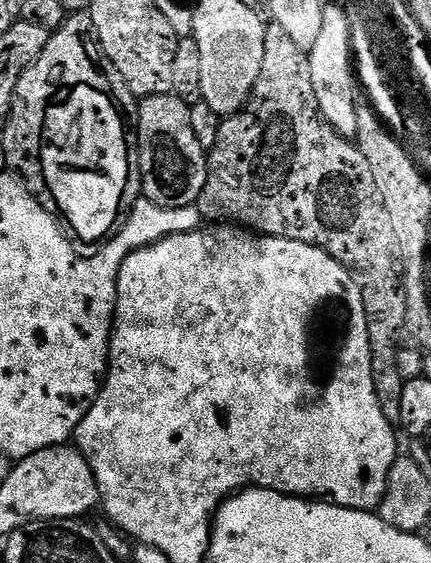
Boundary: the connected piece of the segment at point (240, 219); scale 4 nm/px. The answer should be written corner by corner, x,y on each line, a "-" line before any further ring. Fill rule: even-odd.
275,23
265,28
262,71
248,102
240,112
219,123
216,142
210,145
208,153
206,187
202,187
198,202
201,218
208,223
235,223
260,235
317,245
352,274
366,311
378,407
382,407
382,415
388,421
399,422
406,378
398,371
398,351
402,345
400,332
401,335
405,332
408,320
406,279
410,275
407,263
410,239
407,237
412,234
406,219
406,183
398,191
384,191
380,187
376,171
357,142
343,137
320,110
305,46
294,43
289,32

